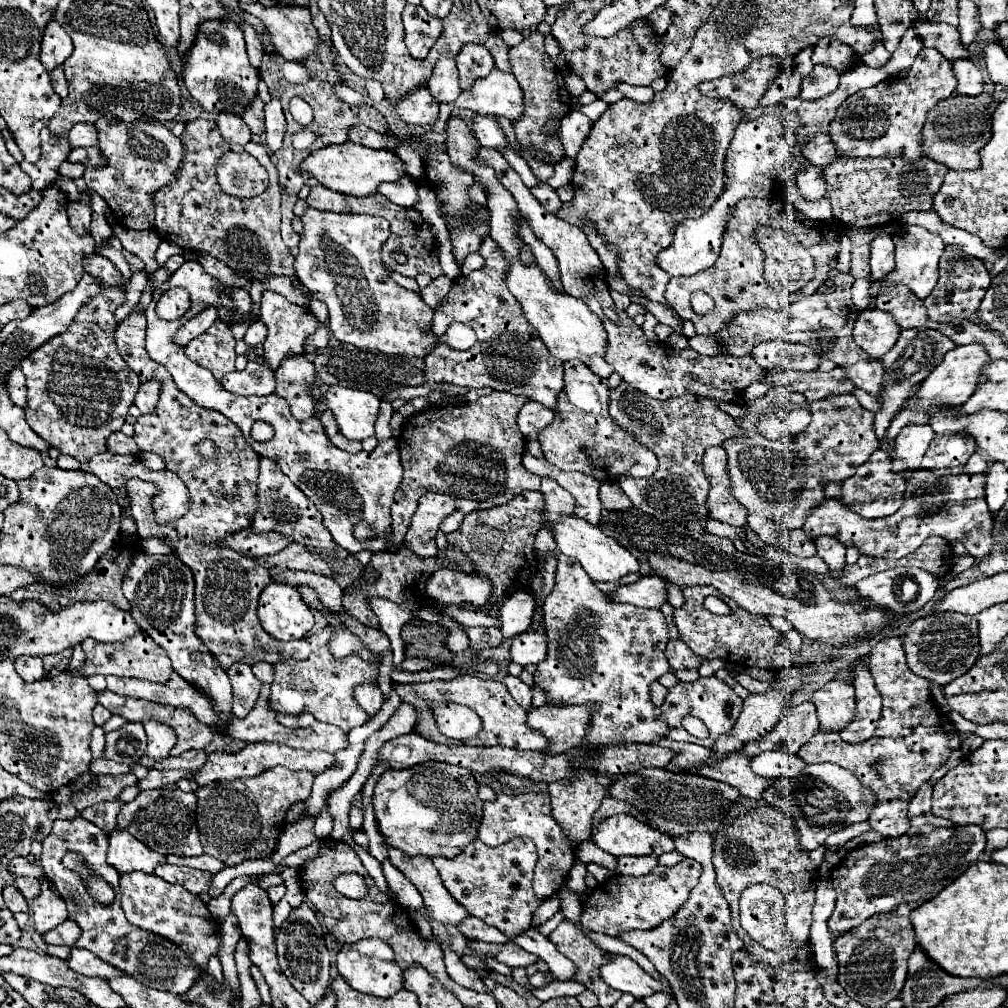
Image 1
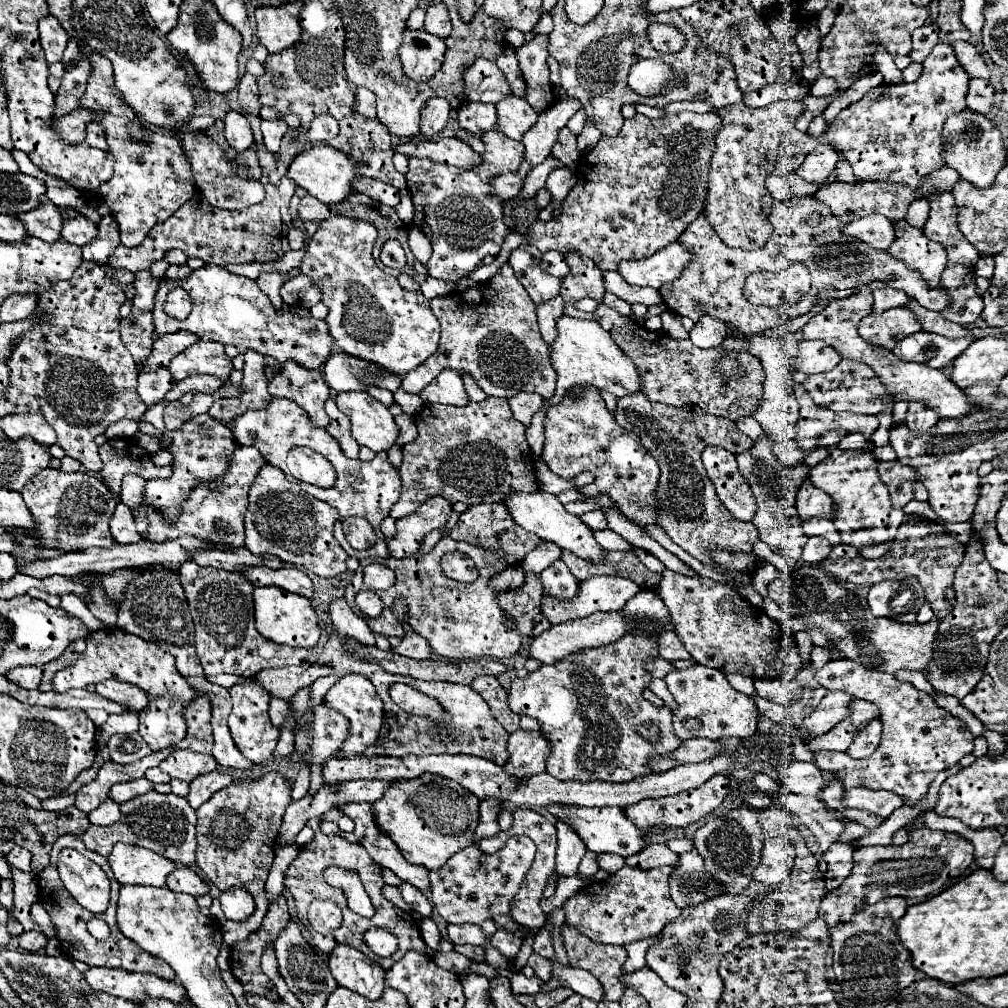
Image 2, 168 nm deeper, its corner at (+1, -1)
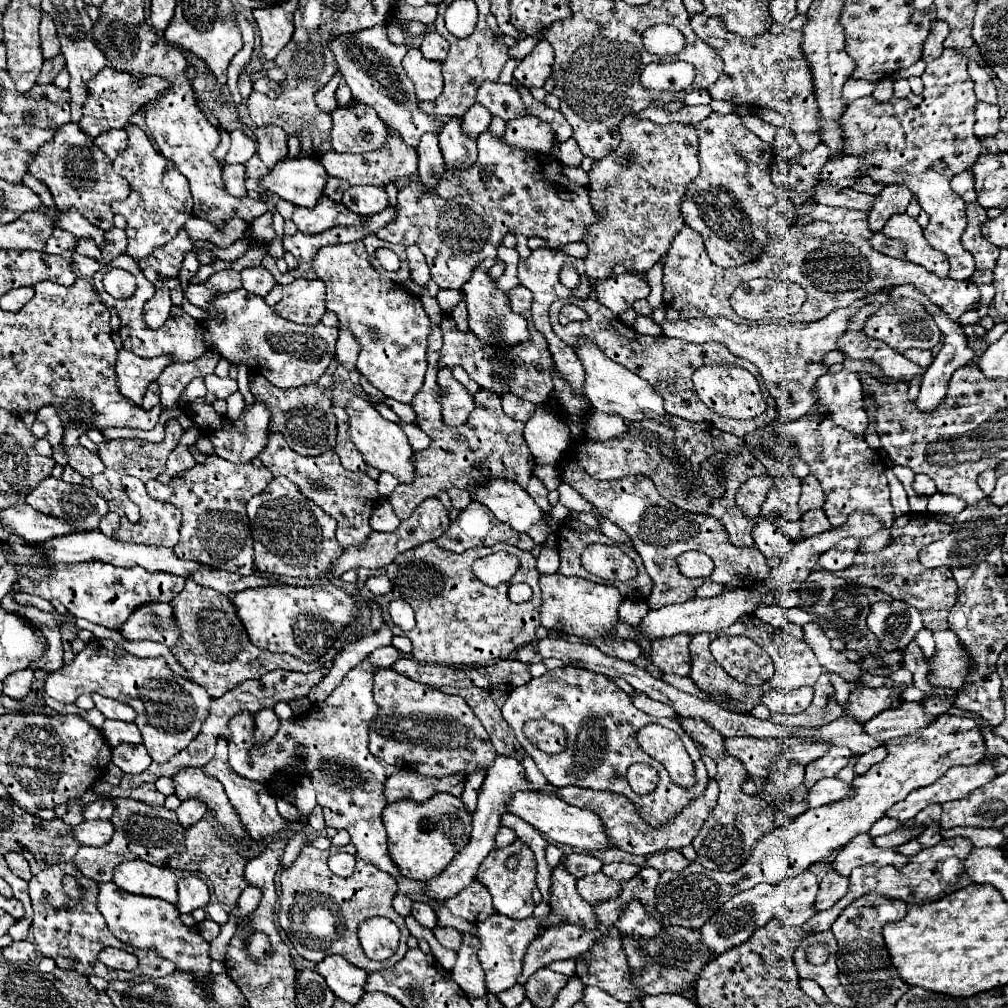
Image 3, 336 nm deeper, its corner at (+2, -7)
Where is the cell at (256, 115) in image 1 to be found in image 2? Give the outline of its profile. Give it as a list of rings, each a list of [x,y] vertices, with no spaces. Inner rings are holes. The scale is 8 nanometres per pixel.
[[[246,73],[240,83],[238,83],[238,99],[240,99],[240,107],[250,113],[250,115],[258,115],[260,111],[260,101],[258,101],[258,83],[256,77],[252,77],[250,73]]]

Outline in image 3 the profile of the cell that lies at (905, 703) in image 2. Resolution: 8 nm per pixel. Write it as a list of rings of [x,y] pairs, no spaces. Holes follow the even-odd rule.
[[[939,717],[929,729],[913,737],[901,737],[887,741],[887,757],[879,765],[871,767],[865,775],[855,777],[853,793],[839,803],[809,809],[785,827],[777,827],[763,835],[753,845],[751,857],[735,871],[709,871],[701,863],[693,861],[689,869],[679,873],[663,871],[655,887],[655,907],[671,923],[681,927],[699,929],[709,917],[733,895],[751,889],[759,883],[781,883],[797,877],[813,863],[823,863],[827,857],[845,847],[857,833],[869,833],[873,823],[885,817],[887,809],[903,801],[911,791],[935,783],[955,765],[973,765],[985,757],[985,739],[975,719],[967,717]]]

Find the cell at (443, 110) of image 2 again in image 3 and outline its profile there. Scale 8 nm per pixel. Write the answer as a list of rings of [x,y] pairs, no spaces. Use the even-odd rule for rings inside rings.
[[[425,133],[425,137],[421,137],[421,143],[417,147],[417,155],[419,155],[417,175],[421,179],[423,189],[431,191],[441,181],[443,173],[443,157],[437,145],[437,135]]]

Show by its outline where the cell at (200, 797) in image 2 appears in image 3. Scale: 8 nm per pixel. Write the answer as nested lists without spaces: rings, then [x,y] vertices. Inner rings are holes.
[[[183,801],[175,813],[179,823],[187,829],[205,817],[205,805],[201,805],[201,801]]]

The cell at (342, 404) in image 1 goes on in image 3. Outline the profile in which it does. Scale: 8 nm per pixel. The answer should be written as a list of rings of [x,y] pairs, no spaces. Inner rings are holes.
[[[353,397],[347,403],[347,415],[349,415],[349,425],[351,425],[351,439],[355,443],[355,447],[361,451],[363,459],[367,465],[375,467],[377,471],[387,471],[391,473],[395,479],[399,479],[399,483],[411,483],[415,473],[413,473],[413,447],[409,445],[407,435],[403,433],[403,429],[397,423],[391,423],[387,419],[383,419],[375,407],[371,403],[367,403],[363,397]]]

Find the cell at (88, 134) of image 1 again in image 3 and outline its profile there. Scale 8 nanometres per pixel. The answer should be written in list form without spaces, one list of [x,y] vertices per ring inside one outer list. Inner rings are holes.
[[[123,129],[121,131],[105,131],[99,137],[95,137],[95,145],[101,147],[109,159],[115,159],[115,155],[119,155],[127,147],[127,133]]]

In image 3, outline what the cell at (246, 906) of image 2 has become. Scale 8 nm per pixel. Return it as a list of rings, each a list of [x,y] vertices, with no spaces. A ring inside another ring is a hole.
[[[209,903],[205,911],[207,911],[207,917],[209,917],[209,919],[213,919],[215,923],[219,923],[219,925],[227,923],[227,919],[229,919],[227,911],[225,911],[225,909],[223,909],[219,903]]]

